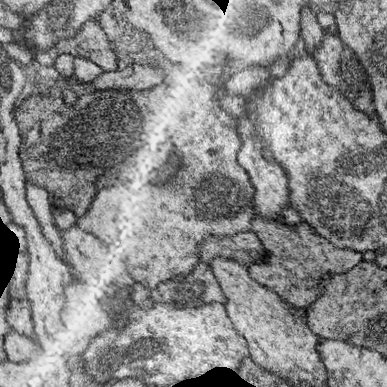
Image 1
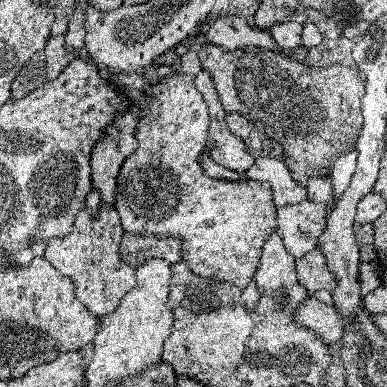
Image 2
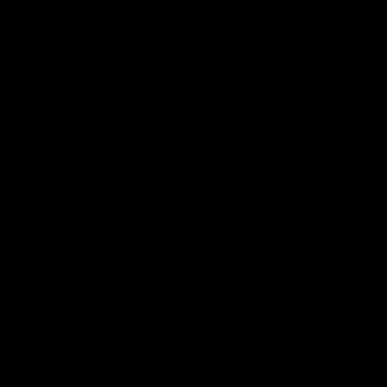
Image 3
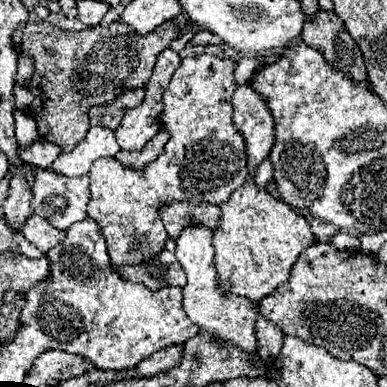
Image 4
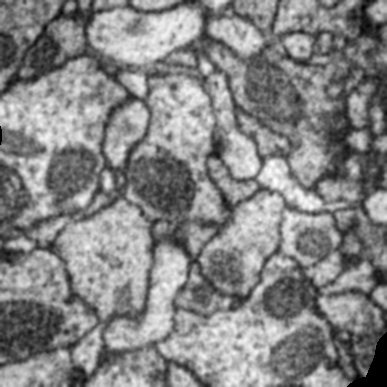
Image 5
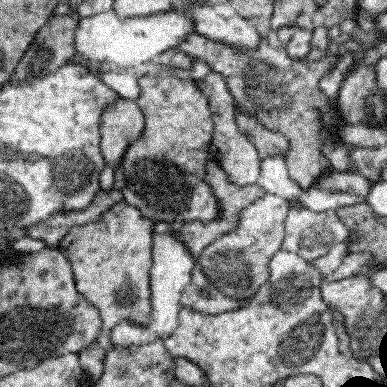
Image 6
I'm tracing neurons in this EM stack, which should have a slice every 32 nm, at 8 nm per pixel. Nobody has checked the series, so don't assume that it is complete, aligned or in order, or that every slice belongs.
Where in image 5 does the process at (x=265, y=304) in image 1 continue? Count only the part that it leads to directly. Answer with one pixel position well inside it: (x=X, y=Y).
(x=169, y=274)

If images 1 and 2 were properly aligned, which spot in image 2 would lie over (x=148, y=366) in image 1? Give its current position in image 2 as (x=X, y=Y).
(x=253, y=379)

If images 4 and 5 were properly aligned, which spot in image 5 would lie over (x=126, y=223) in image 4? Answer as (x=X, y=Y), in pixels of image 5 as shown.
(x=239, y=252)

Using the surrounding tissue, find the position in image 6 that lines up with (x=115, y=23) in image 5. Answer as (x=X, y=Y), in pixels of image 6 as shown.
(x=102, y=26)

